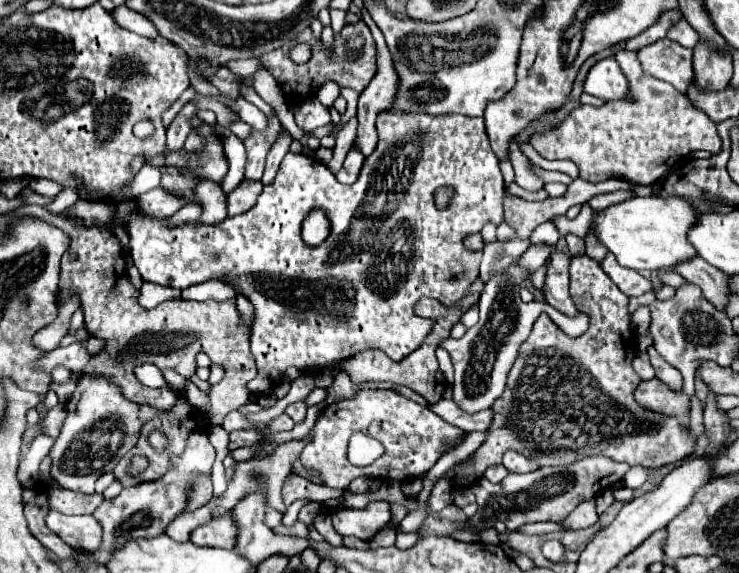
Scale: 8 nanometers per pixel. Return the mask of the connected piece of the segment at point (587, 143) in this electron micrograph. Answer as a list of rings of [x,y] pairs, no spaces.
[[[619,50],[617,62],[631,84],[635,100],[611,100],[601,108],[577,106],[555,130],[531,138],[531,146],[543,158],[575,162],[581,178],[587,182],[603,182],[617,176],[633,184],[649,186],[665,178],[671,166],[695,150],[719,154],[721,136],[717,134],[715,122],[693,108],[687,96],[679,94],[671,84],[647,76],[635,52]]]

